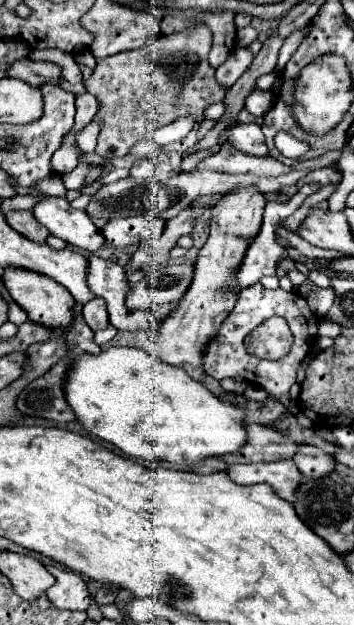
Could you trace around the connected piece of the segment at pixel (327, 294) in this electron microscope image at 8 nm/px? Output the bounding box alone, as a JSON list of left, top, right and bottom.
[307,286,335,316]

